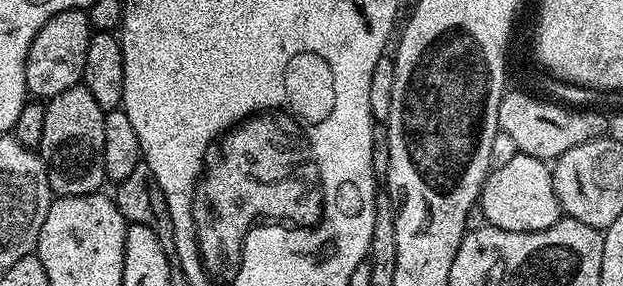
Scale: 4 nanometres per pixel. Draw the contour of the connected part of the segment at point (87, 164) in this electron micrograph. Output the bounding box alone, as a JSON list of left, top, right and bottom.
[37,84,108,197]

